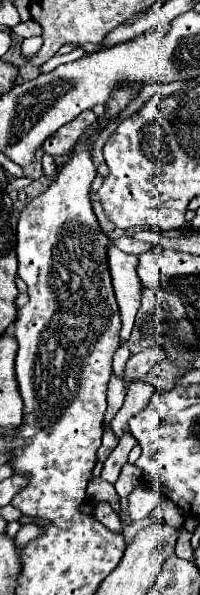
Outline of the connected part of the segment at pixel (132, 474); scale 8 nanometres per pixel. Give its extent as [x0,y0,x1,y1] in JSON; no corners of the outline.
[115,463,141,497]

